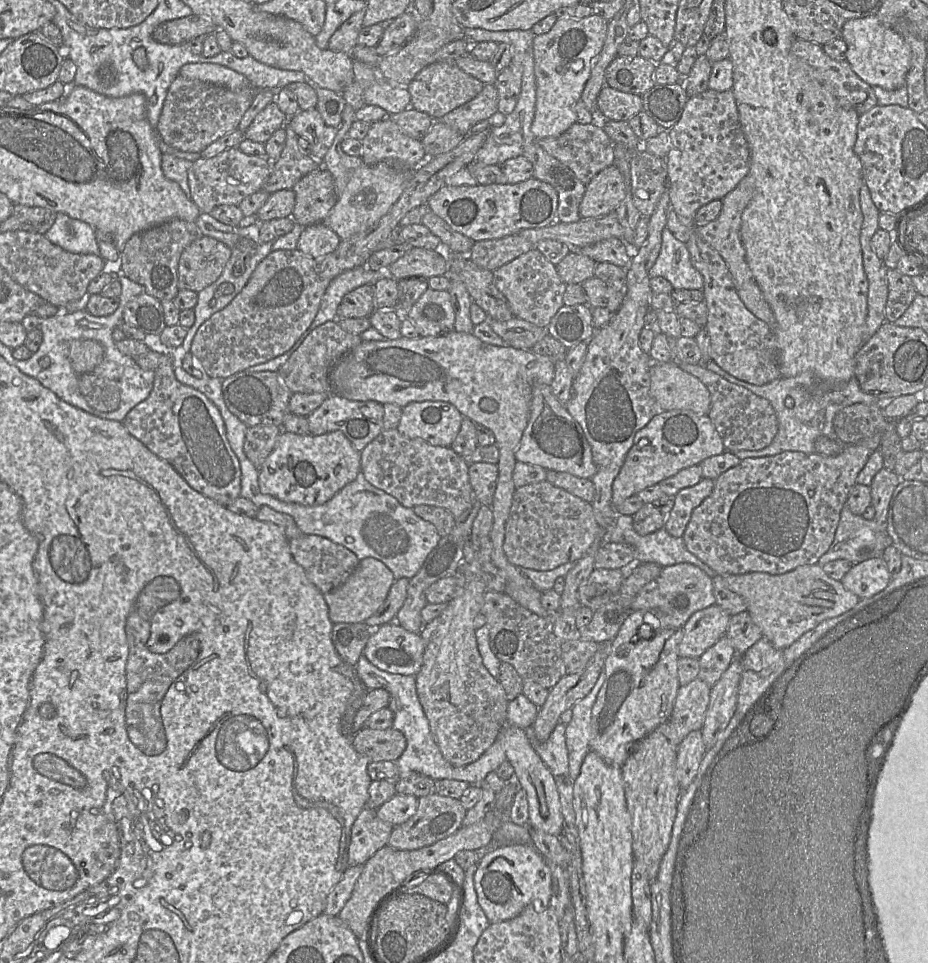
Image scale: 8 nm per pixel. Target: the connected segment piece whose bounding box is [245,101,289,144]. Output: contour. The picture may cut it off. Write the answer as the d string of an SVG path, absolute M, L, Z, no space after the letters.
M274 102L268 104L245 131L245 139L265 144L275 131L283 128L288 117Z

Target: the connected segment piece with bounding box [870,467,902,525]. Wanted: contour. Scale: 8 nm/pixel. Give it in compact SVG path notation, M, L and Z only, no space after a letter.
M883 467L870 484L871 506L875 510L873 519L880 525L886 523L891 497L901 480L901 477L893 470Z

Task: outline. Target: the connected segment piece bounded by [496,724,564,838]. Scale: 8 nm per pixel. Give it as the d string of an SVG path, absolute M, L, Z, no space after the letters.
M507 724L496 741L500 742L506 754L506 760L513 766L521 789L526 793L529 826L547 836L558 838L563 830L564 819L554 776L533 749L523 729Z

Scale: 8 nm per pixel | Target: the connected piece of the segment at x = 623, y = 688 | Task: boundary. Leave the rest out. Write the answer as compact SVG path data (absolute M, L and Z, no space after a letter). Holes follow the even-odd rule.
M631 611L617 636L609 644L609 654L603 669L603 685L592 708L590 750L612 765L621 767L629 755L631 746L668 721L673 712L674 702L680 687L677 660L683 629L659 628L660 622L651 612ZM646 629L653 631L649 638L643 637Z

